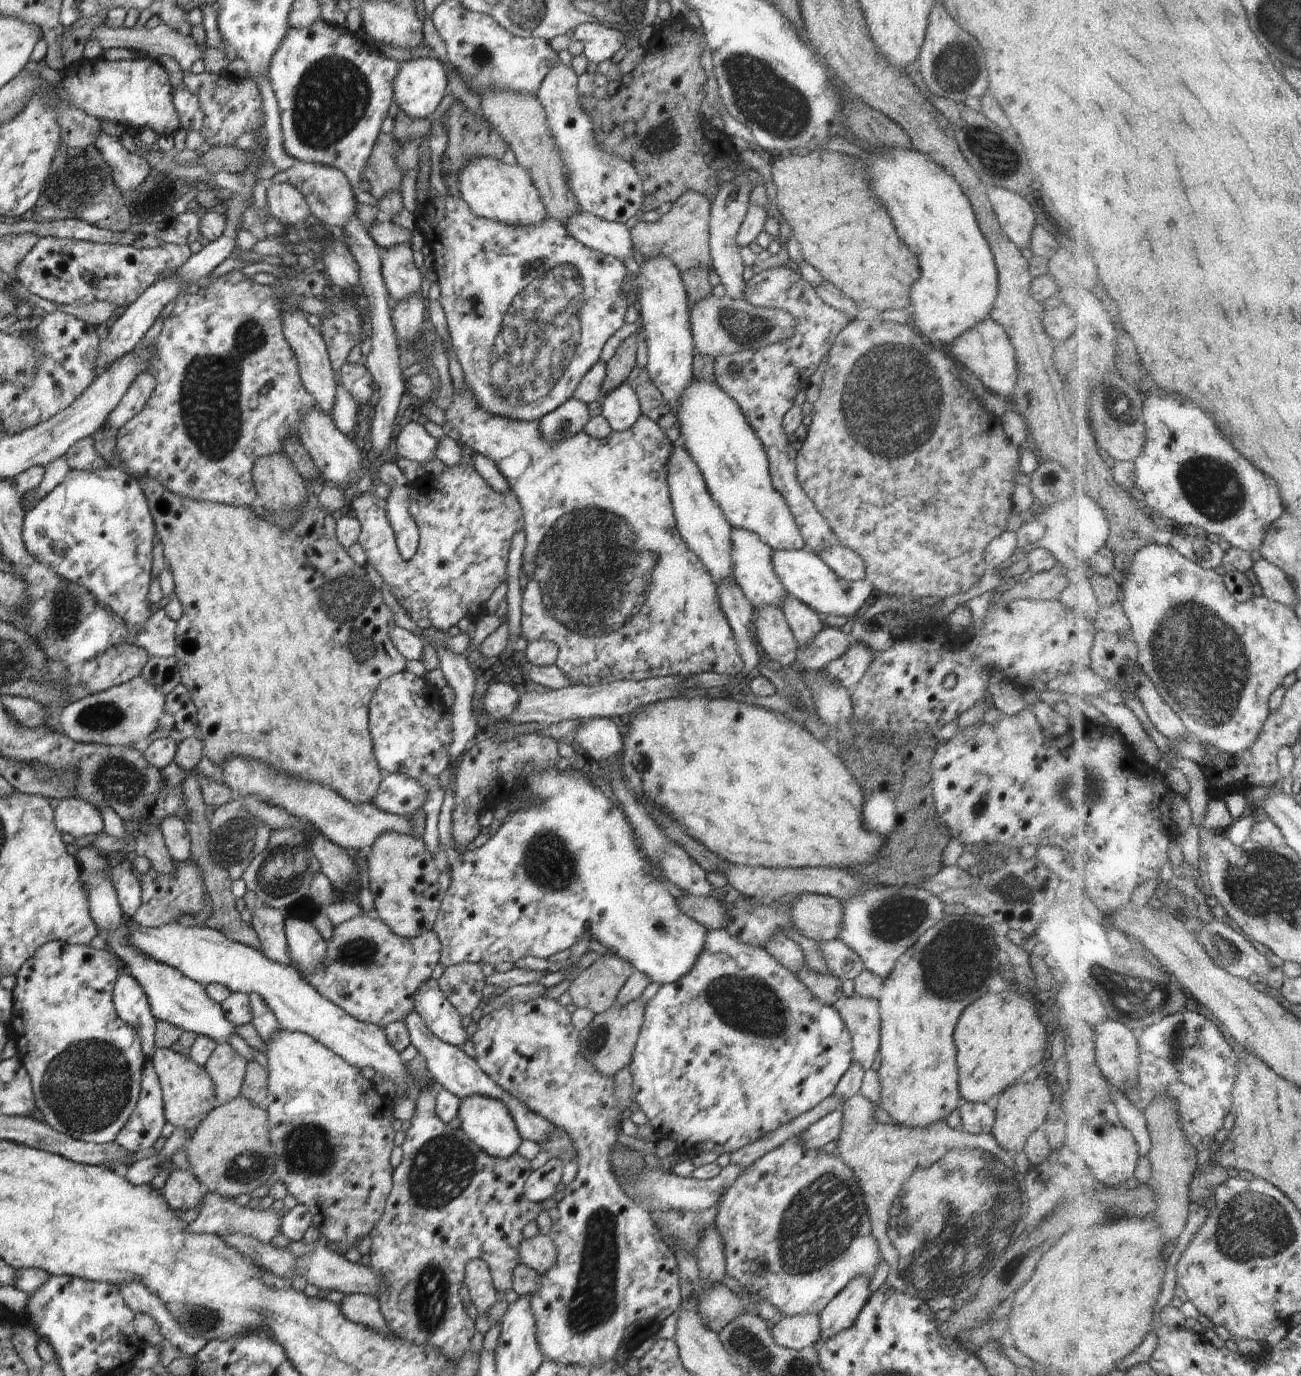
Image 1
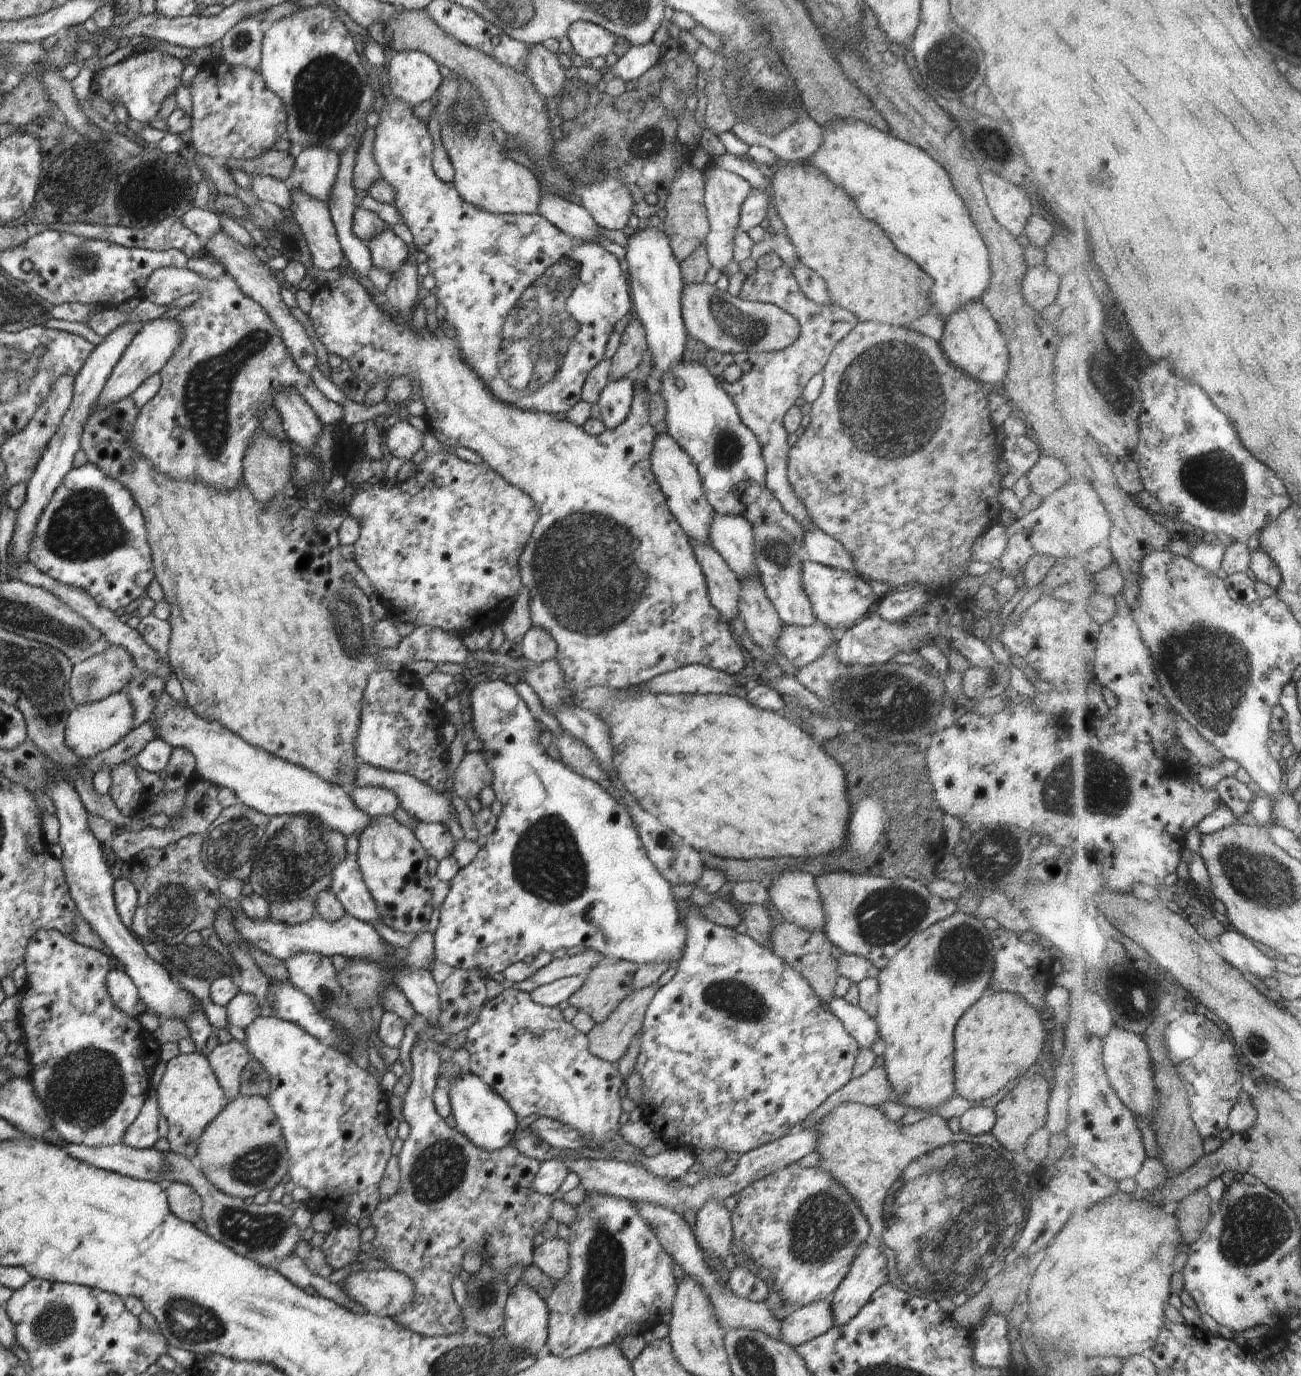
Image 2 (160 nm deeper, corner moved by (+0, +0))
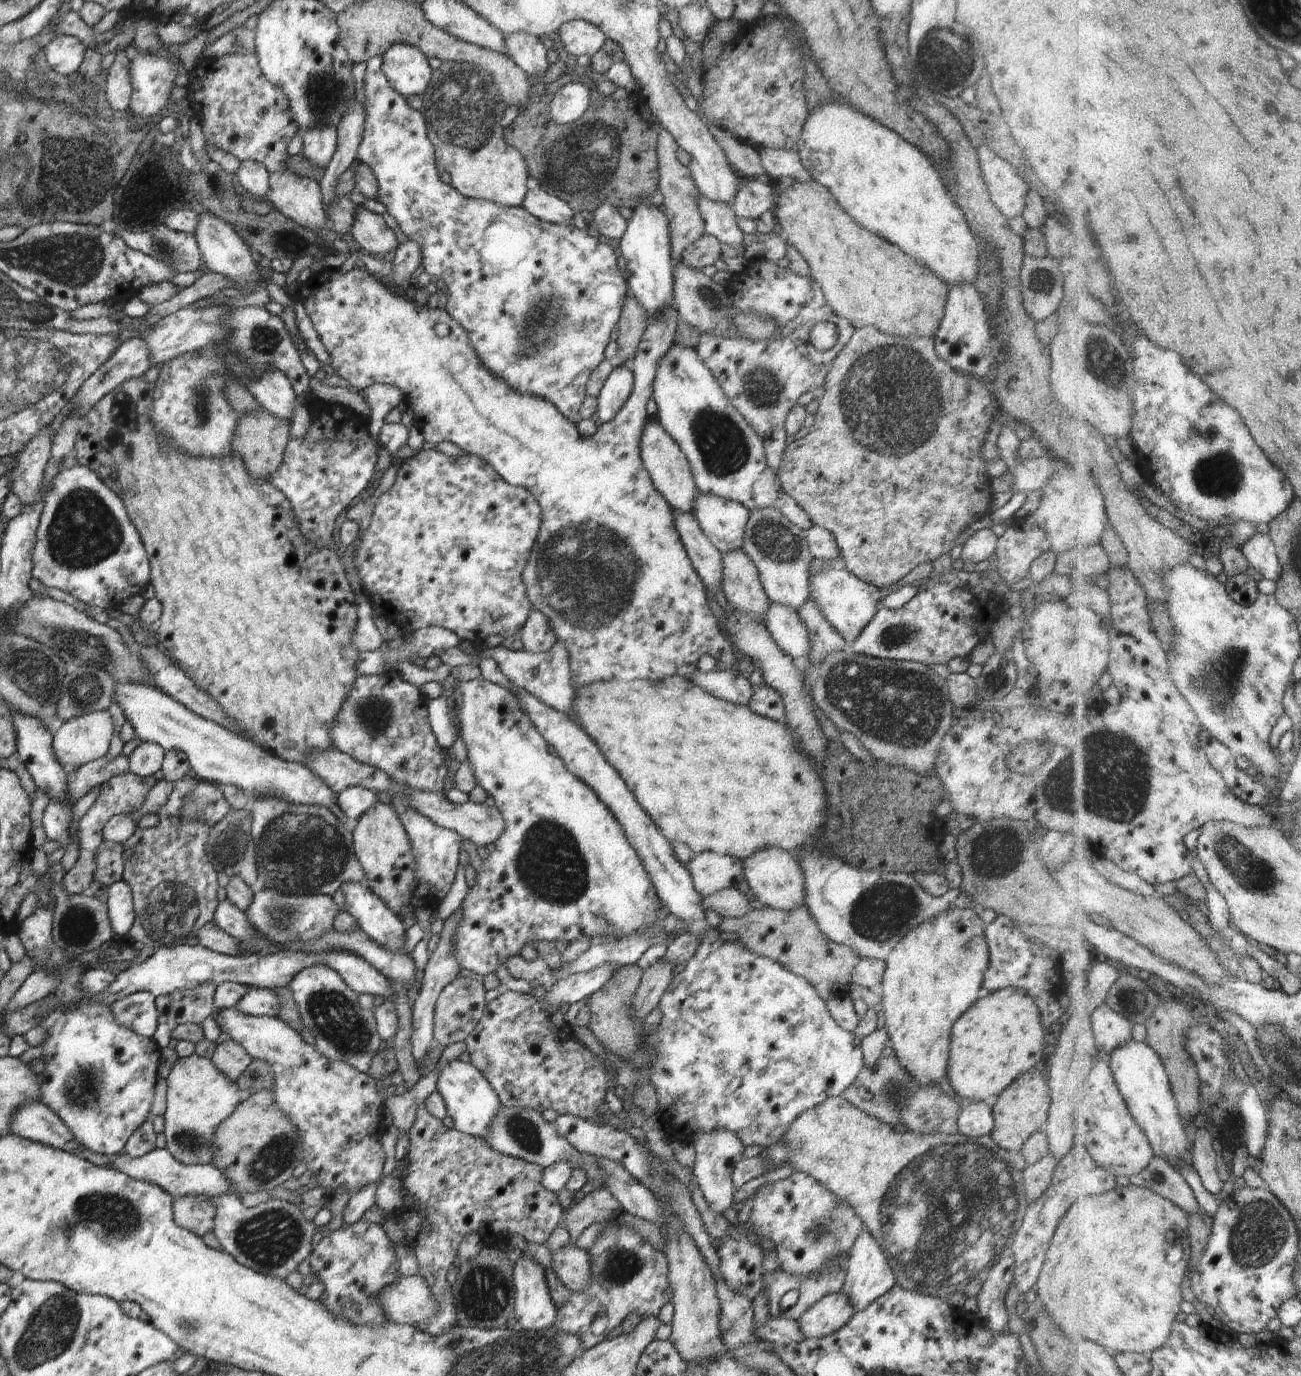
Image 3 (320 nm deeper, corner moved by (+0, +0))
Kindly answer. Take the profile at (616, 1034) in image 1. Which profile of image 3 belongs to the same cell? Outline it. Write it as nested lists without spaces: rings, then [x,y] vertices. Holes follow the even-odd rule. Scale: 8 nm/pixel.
[[[658,960],[643,970],[633,1000],[633,1012],[637,1020],[642,1020],[659,1006],[662,995],[675,977],[675,967],[674,963]]]

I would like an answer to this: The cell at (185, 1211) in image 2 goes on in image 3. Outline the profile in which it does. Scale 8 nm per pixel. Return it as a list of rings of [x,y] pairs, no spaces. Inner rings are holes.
[[[184,1195],[173,1201],[174,1222],[202,1238],[213,1230],[216,1205],[213,1197],[206,1195]]]

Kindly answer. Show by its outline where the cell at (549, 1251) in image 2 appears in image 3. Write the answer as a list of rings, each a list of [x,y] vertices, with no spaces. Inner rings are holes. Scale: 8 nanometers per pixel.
[[[572,1244],[552,1253],[554,1272],[560,1282],[569,1288],[571,1293],[581,1293],[591,1281],[591,1258],[589,1254]]]

